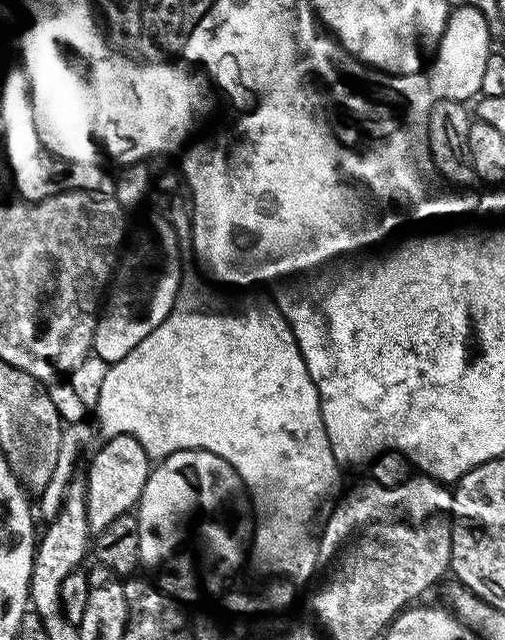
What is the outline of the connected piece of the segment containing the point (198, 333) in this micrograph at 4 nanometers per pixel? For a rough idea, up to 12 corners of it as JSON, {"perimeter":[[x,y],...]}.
{"perimeter":[[270,297],[173,308],[110,363],[104,439],[221,456],[249,562],[316,573],[339,461]]}

